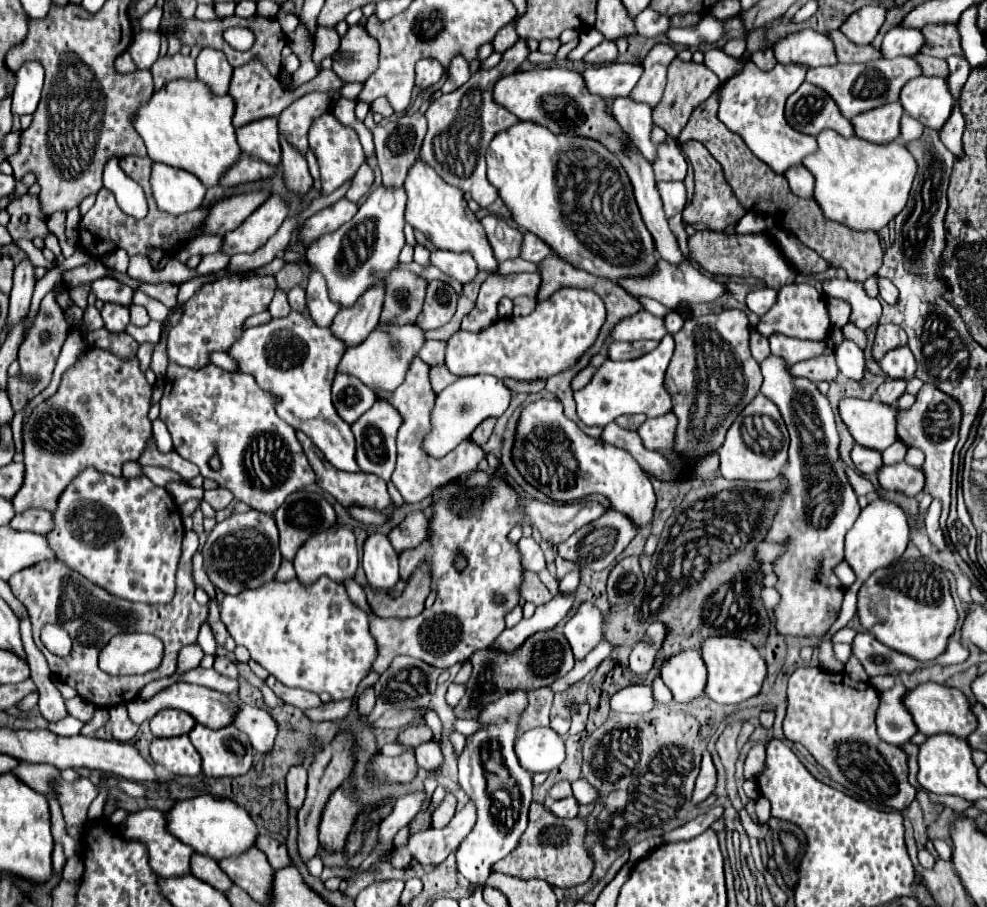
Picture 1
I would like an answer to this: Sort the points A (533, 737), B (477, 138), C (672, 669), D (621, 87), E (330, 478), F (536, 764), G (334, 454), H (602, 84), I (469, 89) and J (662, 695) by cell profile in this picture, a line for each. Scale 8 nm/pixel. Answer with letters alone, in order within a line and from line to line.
A F
B I
C
D H
E
G
J

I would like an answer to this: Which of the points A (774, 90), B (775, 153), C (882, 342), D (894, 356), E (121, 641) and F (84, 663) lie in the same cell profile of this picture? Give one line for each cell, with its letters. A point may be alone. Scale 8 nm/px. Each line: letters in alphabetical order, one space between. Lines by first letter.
A B
C
D
E
F

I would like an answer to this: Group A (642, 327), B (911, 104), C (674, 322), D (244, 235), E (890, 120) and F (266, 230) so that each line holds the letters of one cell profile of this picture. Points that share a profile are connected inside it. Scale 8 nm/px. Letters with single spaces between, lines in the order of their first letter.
A
B
C
D F
E

